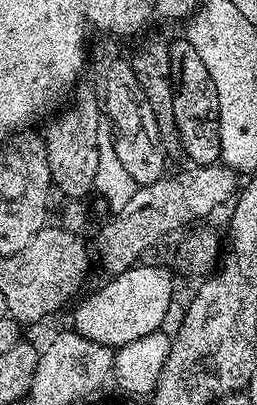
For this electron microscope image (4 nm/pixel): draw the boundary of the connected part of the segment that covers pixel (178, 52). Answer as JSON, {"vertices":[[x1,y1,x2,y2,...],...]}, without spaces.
{"vertices":[[188,39,170,40,167,50,171,59,173,114,180,148,185,148,185,153,193,160,194,166,216,165,221,156,219,95,215,91,215,83,211,83,211,71,207,71,203,59,199,59,199,51,195,51]]}

